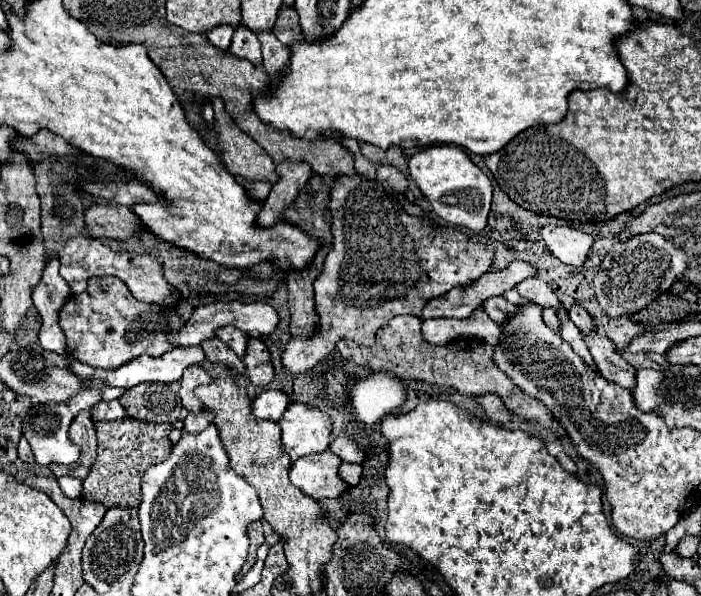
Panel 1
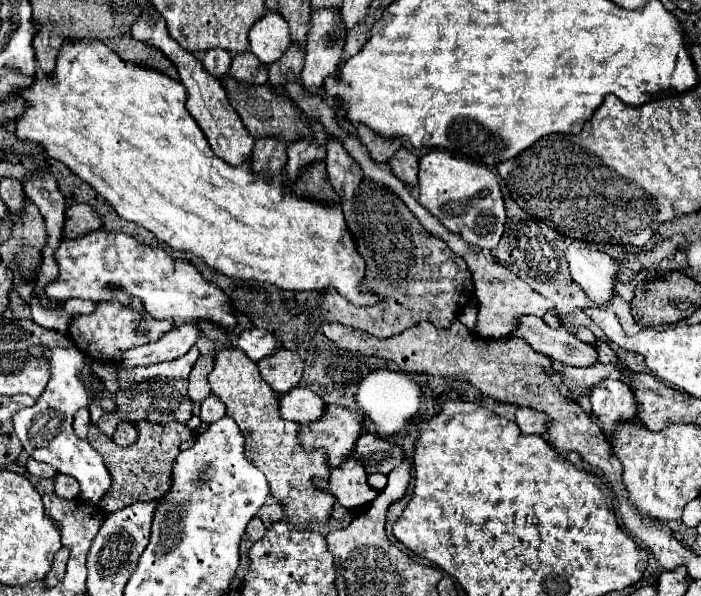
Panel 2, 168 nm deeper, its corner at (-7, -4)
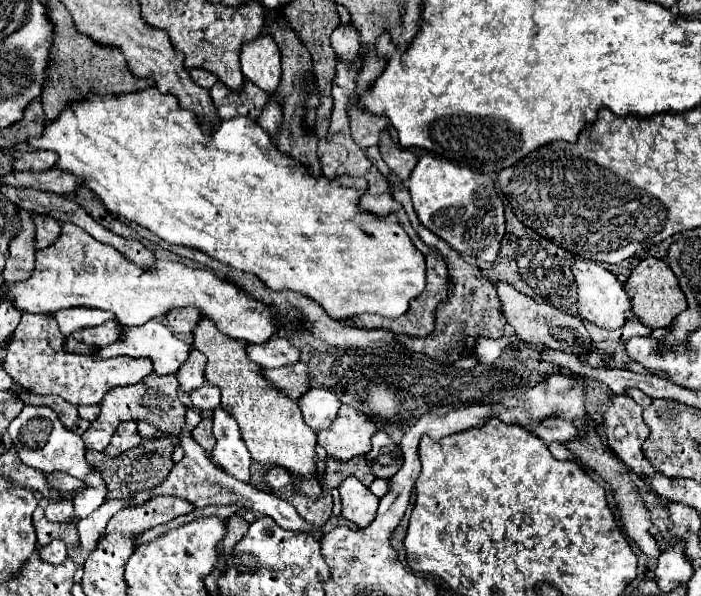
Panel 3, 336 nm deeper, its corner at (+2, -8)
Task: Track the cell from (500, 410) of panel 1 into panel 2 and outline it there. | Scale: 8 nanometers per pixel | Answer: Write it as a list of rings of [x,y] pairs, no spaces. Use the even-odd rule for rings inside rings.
[[[517,407],[515,411],[515,423],[519,425],[521,433],[525,435],[543,435],[547,431],[545,415],[541,411],[529,409],[529,407]]]

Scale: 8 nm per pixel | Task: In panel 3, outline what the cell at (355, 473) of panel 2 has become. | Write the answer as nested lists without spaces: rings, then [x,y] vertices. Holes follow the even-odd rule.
[[[348,477],[340,485],[342,497],[342,517],[352,521],[356,527],[366,527],[374,521],[378,511],[378,497],[372,495],[368,487],[364,487],[356,477]]]

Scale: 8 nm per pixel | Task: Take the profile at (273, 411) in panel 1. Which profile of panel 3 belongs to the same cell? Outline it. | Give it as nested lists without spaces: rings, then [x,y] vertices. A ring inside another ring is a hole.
[[[308,389],[302,395],[302,399],[298,401],[298,405],[304,413],[306,425],[310,425],[310,429],[314,429],[314,433],[318,433],[332,425],[342,403],[328,389]]]

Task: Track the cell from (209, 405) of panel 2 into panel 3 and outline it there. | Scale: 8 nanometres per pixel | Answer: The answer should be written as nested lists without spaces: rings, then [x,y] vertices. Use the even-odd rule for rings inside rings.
[[[204,381],[202,387],[194,389],[194,391],[190,393],[190,397],[192,397],[194,409],[208,411],[208,409],[220,407],[220,389],[218,389],[216,385],[210,385],[208,381]]]

